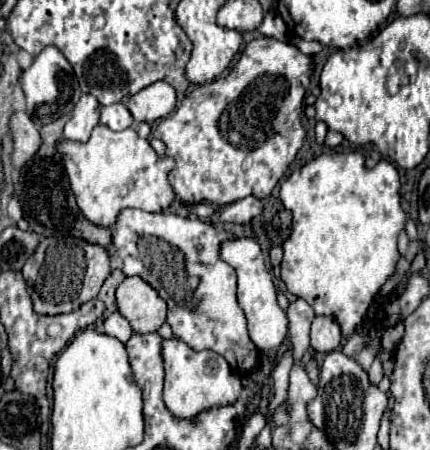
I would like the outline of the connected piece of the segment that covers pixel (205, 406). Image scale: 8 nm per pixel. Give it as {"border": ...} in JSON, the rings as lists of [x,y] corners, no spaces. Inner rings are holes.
{"border":[[[171,337],[163,341],[163,361],[165,361],[163,401],[175,419],[193,421],[203,411],[223,405],[233,405],[243,391],[237,373],[233,373],[227,361],[213,351],[197,353],[189,349],[183,341]]]}

